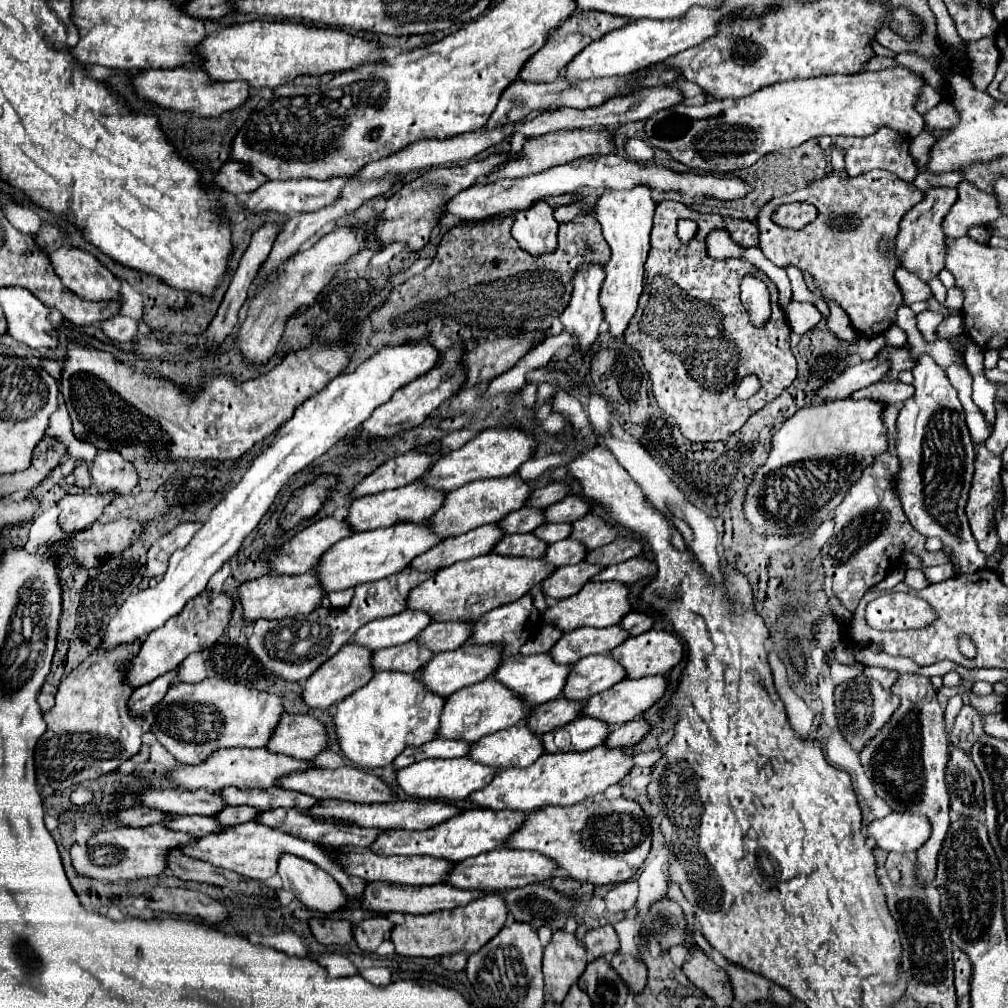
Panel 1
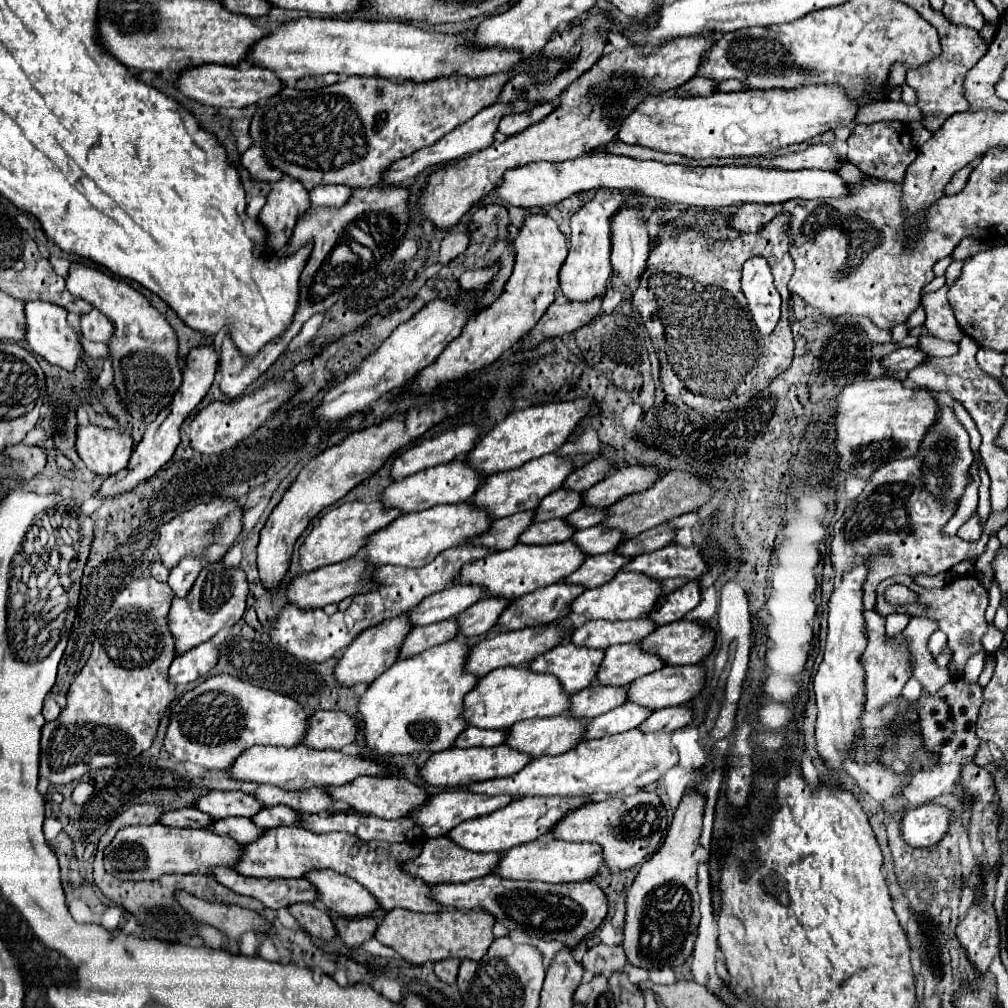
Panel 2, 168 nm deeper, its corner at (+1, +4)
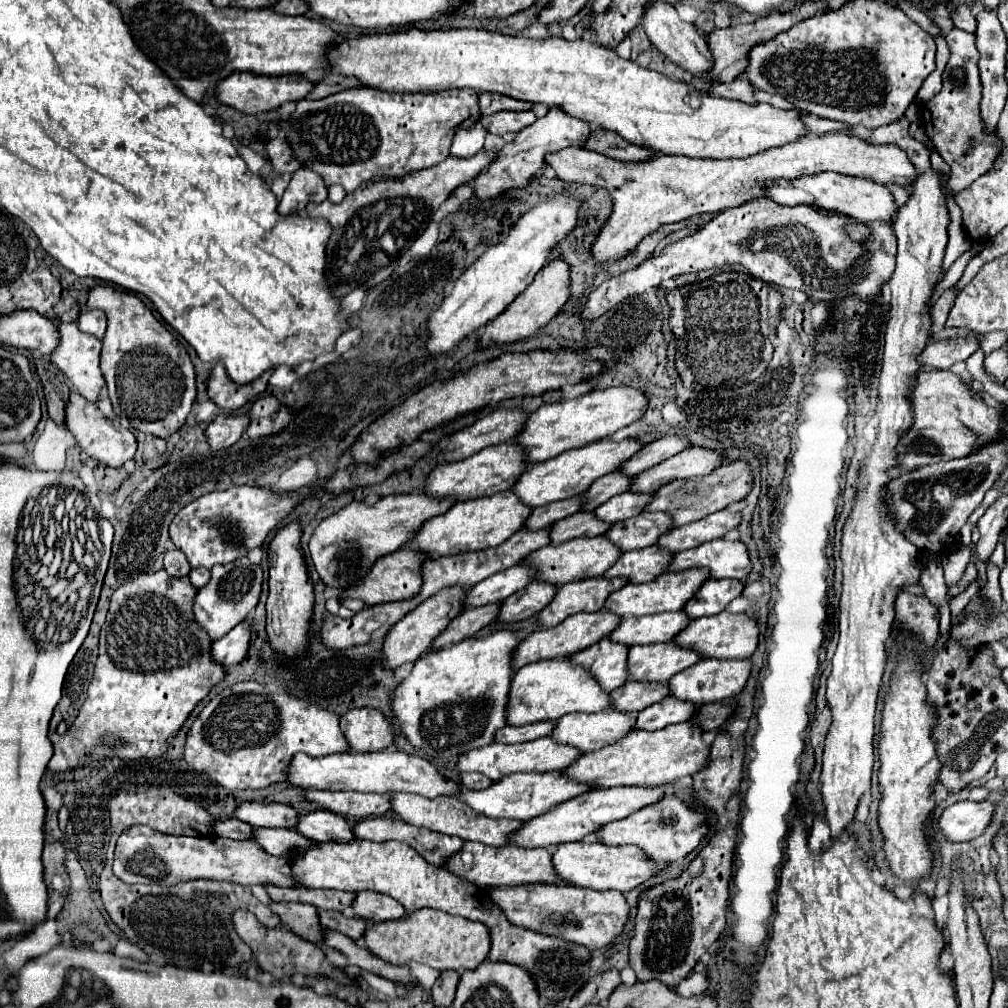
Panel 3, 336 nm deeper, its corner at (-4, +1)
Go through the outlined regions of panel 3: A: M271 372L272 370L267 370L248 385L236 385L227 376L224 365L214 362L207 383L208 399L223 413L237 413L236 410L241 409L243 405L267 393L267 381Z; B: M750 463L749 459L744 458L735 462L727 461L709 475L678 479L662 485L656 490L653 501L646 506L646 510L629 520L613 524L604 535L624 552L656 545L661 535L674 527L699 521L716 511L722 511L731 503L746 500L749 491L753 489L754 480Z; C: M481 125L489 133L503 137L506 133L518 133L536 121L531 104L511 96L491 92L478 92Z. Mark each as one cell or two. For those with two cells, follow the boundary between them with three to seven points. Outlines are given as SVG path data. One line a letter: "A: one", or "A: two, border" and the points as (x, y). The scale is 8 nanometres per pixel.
A: one
B: two, border (645, 511), (667, 512), (674, 526)
C: two, border (530, 109), (498, 110), (491, 114), (482, 115)

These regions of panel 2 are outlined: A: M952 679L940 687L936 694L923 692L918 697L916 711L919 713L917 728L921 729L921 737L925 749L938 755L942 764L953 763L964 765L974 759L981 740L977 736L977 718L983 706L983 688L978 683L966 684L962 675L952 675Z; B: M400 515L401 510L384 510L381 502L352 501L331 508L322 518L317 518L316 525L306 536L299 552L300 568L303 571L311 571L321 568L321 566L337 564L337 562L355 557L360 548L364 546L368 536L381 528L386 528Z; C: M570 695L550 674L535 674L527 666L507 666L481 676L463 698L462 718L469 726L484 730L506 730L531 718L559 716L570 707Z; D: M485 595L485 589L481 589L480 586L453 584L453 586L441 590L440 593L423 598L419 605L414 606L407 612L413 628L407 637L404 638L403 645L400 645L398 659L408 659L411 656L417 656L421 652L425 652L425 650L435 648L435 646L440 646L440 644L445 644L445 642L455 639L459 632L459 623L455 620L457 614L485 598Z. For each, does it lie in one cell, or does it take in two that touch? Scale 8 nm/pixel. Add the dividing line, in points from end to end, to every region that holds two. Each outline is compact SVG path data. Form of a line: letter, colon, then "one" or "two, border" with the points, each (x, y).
A: one
B: one
C: one
D: two, border (454, 618), (449, 617), (434, 623), (415, 625), (413, 627)

